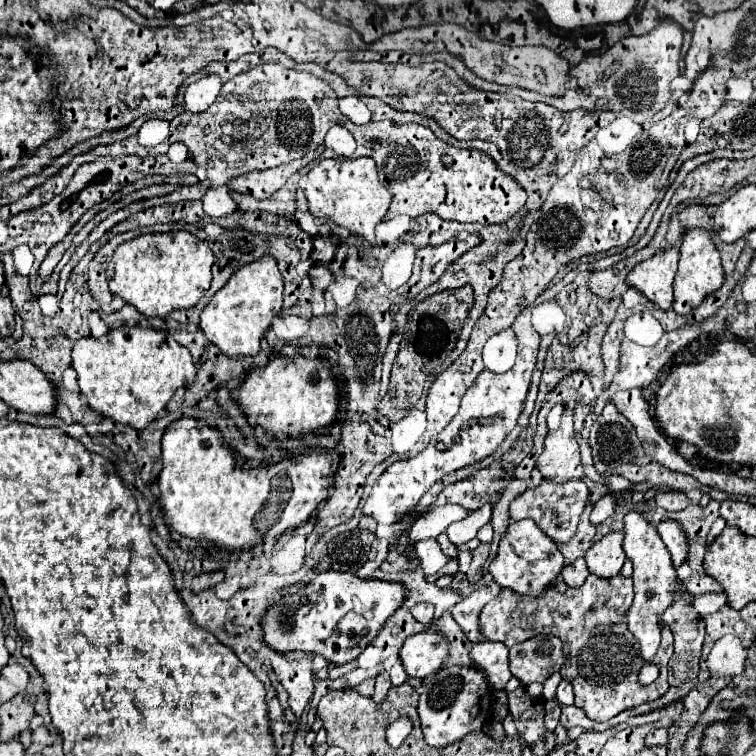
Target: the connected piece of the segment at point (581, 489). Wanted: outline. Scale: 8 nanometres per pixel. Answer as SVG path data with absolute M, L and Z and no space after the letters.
M542 479L542 483L534 489L524 491L520 497L516 497L510 503L510 517L512 521L520 519L532 519L554 543L568 543L572 535L576 535L576 527L580 521L580 515L588 501L588 485L580 479L570 479L568 483L556 483L550 479Z

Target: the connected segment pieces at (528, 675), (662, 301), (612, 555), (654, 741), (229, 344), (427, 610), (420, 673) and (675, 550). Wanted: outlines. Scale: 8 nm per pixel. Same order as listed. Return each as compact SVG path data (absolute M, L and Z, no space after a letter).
M552 635L532 637L510 649L510 671L524 685L544 683L562 665L562 641Z
M678 247L658 251L654 257L638 263L626 277L626 285L638 289L660 309L672 307L672 283L678 269Z
M614 531L604 535L586 551L586 565L588 571L598 577L614 577L620 573L626 555L622 549L622 531Z
M667 728L654 729L654 731L648 733L648 737L646 737L646 745L650 745L650 747L652 747L652 745L664 745L668 737Z
M262 257L240 267L200 313L200 329L224 355L256 355L272 319L282 311L282 275L274 257Z
M418 603L412 607L412 615L424 623L424 625L432 625L434 623L434 607L430 603Z
M422 631L404 641L400 659L410 677L428 677L444 667L448 659L450 643L438 631Z
M666 519L658 523L658 533L672 555L674 567L680 567L688 557L688 537L684 535L684 527L680 527L680 523L676 523L674 519Z

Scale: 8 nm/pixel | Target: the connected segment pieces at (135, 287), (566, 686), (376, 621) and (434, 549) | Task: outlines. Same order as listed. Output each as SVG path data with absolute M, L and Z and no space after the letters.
M170 231L170 233L146 233L136 239L122 243L108 265L108 285L110 291L122 297L126 303L134 305L144 317L166 317L176 309L194 307L210 287L210 269L214 257L212 251L188 231Z
M562 681L556 689L556 701L562 705L572 705L574 703L574 693L572 693L572 685L568 681Z
M328 571L312 579L304 589L300 589L294 595L286 595L284 603L278 607L270 607L262 619L262 629L264 629L264 641L280 651L280 653L290 653L290 651L308 651L314 655L326 657L330 663L348 663L354 661L376 637L380 627L386 623L388 617L392 617L402 603L406 601L408 591L402 583L396 581L380 581L380 579L360 579L350 573L336 573Z
M426 539L426 541L418 541L414 545L416 557L422 561L422 569L426 575L438 573L450 559L444 555L444 551L440 549L440 543L436 539Z

